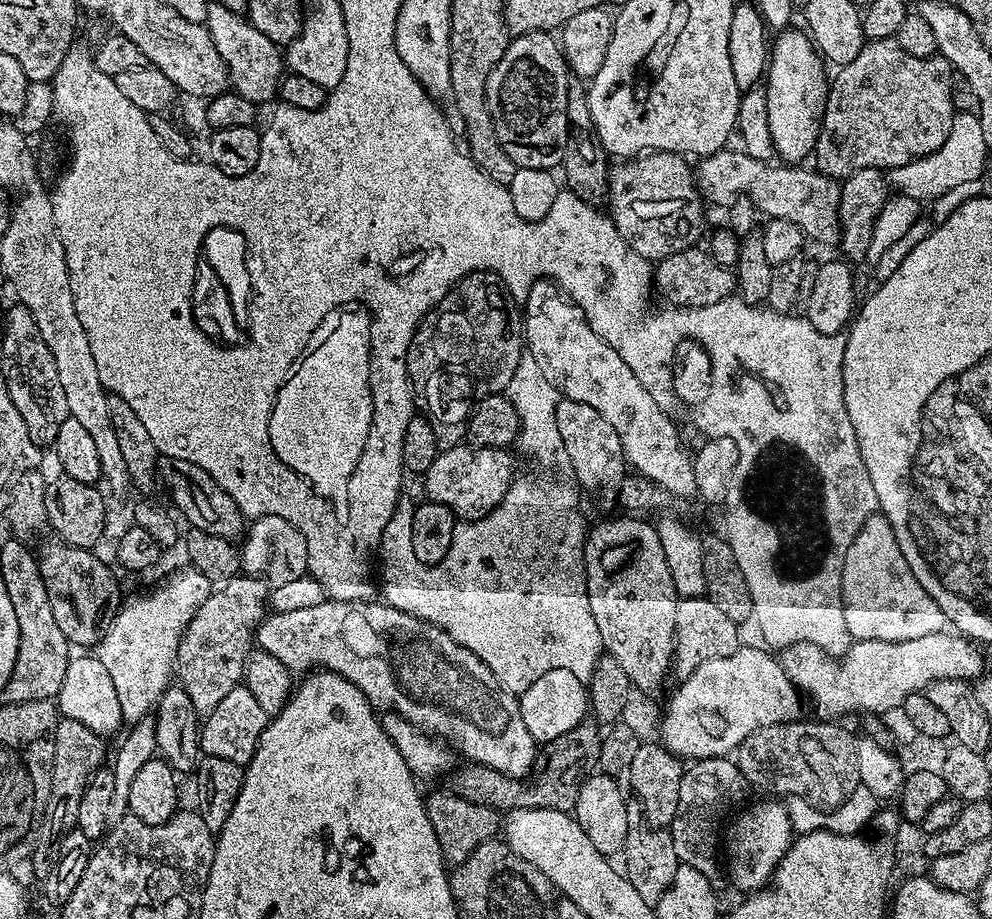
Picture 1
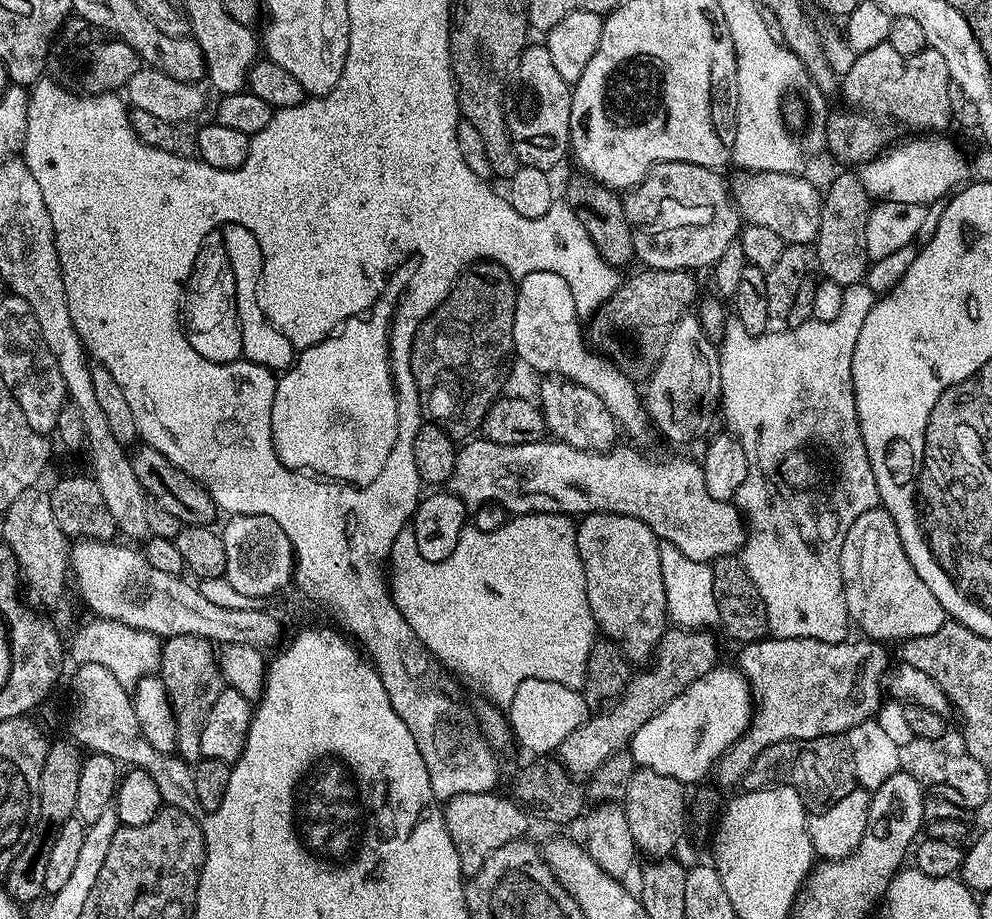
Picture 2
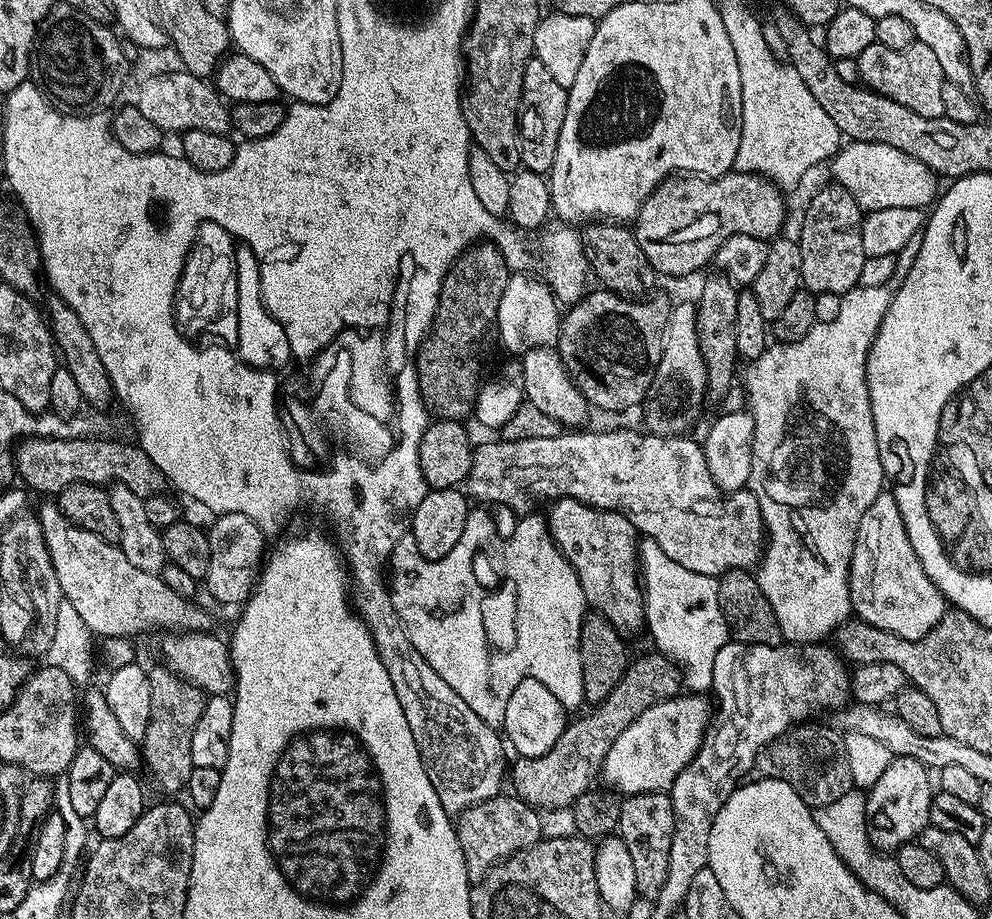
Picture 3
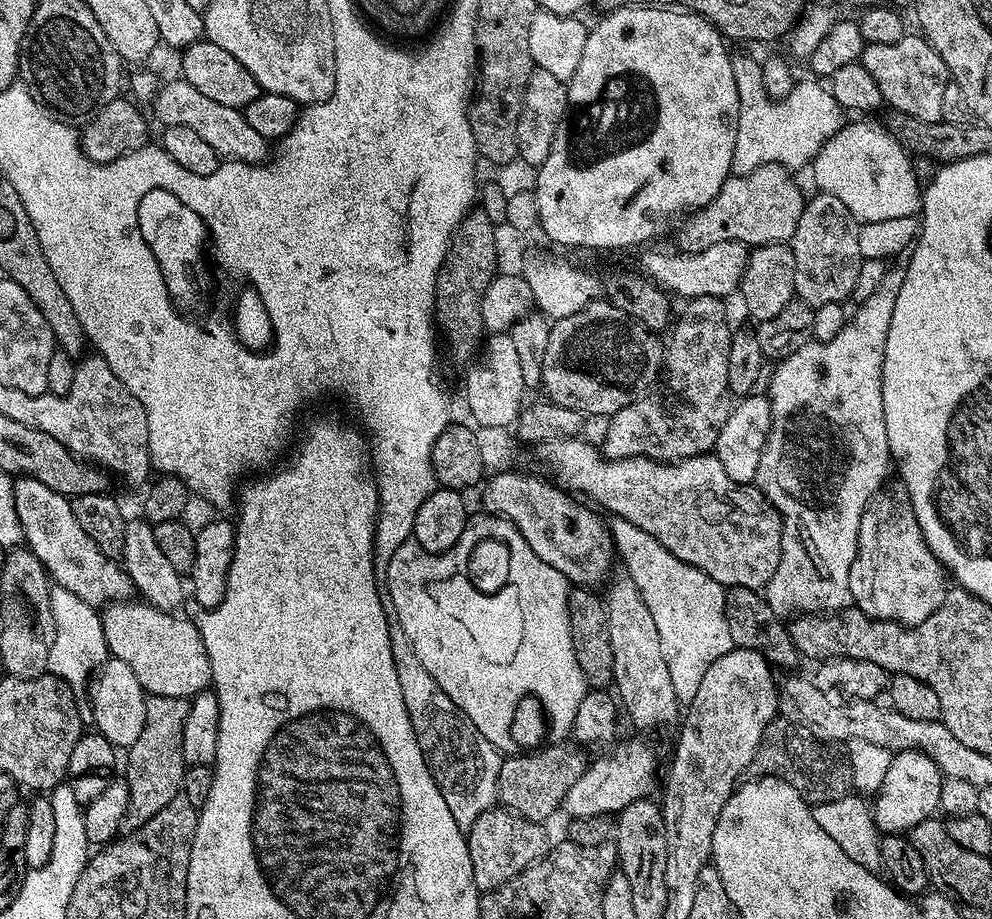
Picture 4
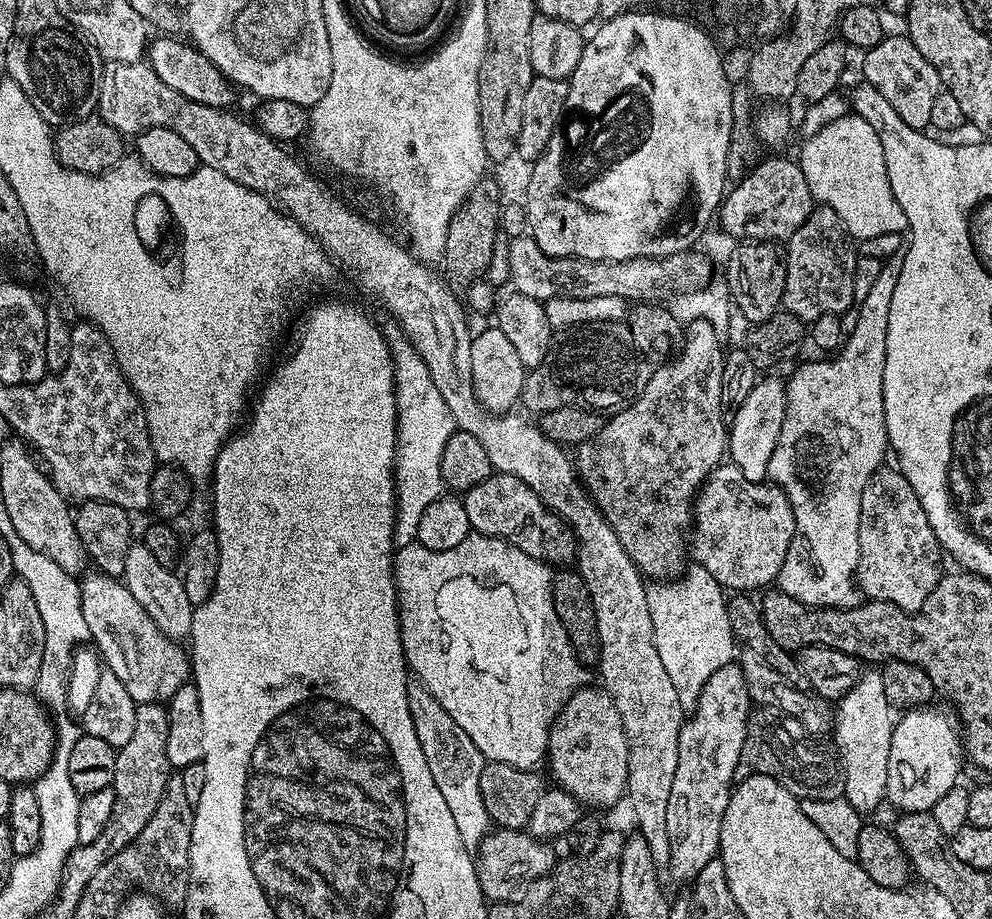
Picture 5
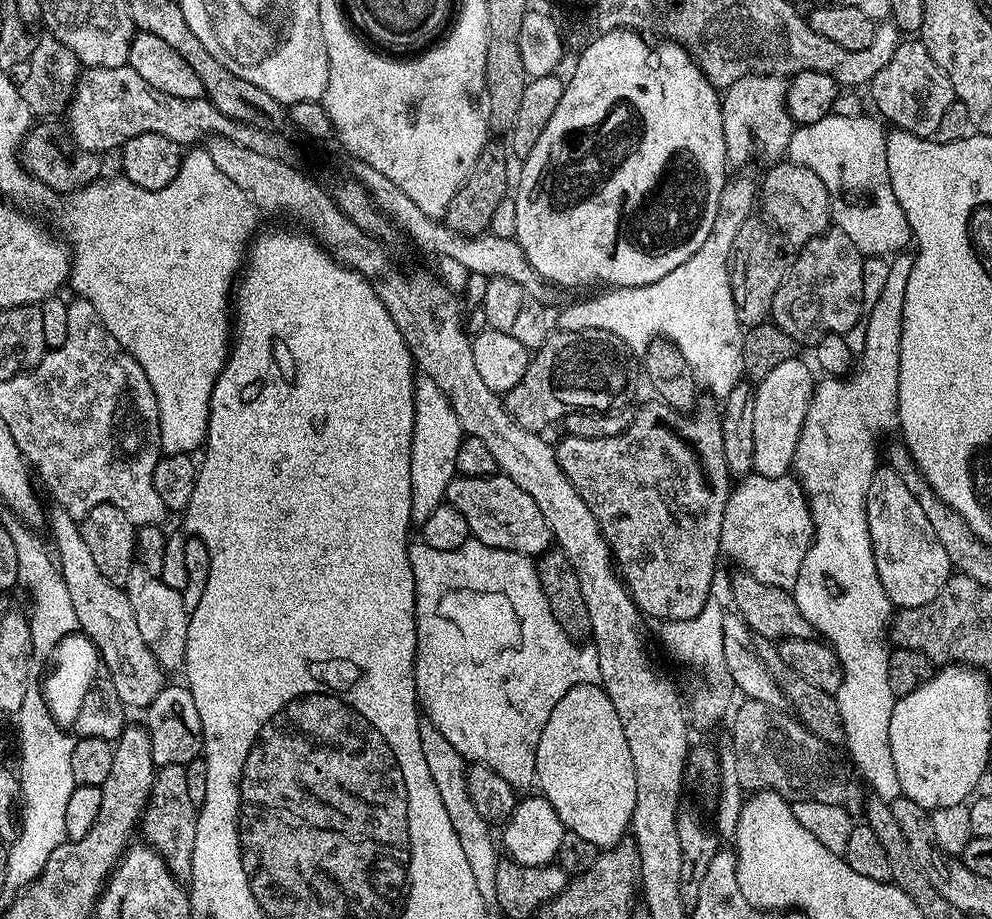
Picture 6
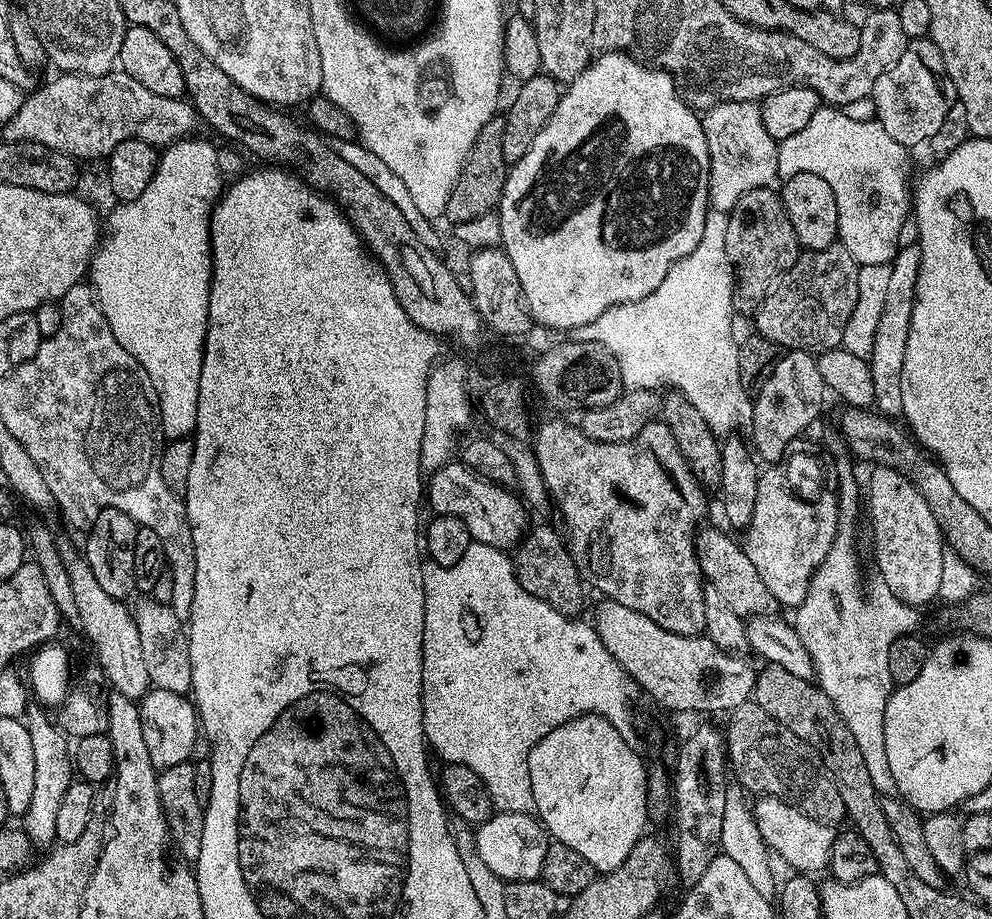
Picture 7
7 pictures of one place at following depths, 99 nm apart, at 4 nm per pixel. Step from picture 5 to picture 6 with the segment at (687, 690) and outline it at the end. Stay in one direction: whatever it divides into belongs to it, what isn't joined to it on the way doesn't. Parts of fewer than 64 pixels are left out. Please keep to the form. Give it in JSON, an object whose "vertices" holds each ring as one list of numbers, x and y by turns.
{"vertices":[[709,602,692,620,670,620,661,627,664,629,661,630,660,636,664,639,665,646,676,655,677,662,693,668,696,672,702,672,708,682,705,688,698,689,692,696,690,724,695,731,697,728,700,732,708,732,713,727,712,732,720,724,718,722,723,718,724,711,725,716,729,711,728,704,724,701,724,692,720,689,732,684,730,674,726,670,726,657,722,654,722,622,725,615,725,609,720,609,715,602]]}

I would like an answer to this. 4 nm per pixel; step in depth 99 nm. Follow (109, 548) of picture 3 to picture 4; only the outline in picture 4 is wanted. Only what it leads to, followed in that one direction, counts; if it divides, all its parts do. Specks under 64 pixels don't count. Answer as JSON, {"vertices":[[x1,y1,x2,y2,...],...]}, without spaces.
{"vertices":[[21,476,14,484,14,507,18,510,18,522,22,522,24,544,42,562,44,571,57,588,78,594,82,602,93,606,107,606,113,602,124,602,133,595,132,580,113,557,102,554,94,546,94,538,78,526,74,518,71,499,55,493,34,478]]}

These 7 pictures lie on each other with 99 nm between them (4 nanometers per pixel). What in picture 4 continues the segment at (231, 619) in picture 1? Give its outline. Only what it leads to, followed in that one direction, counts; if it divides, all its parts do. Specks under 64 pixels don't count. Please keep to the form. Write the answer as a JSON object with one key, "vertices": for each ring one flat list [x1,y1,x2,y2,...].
{"vertices":[[145,695,141,733,126,752,128,815,124,817,125,829,140,828,150,822,150,818,154,818,162,806,170,806,172,799,181,795,186,767,182,754,182,726,185,725,188,705,187,699]]}

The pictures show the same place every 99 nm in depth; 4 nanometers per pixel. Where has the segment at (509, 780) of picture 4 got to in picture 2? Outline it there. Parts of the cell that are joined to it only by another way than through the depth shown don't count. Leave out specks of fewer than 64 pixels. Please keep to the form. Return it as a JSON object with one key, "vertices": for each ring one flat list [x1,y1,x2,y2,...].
{"vertices":[[669,627,654,653,656,664,649,663,644,666,649,668,642,669,637,676,635,673,618,699,589,715,588,721,578,726,578,730,574,730,574,734,570,734,570,738,560,744,558,760,569,776,590,777,602,762,619,753,631,741,632,735,651,716,658,714,658,710,662,710,662,706,678,698,678,694,682,694,686,686,698,682,698,678,705,676,711,668,717,667,716,640,712,634,708,630]]}

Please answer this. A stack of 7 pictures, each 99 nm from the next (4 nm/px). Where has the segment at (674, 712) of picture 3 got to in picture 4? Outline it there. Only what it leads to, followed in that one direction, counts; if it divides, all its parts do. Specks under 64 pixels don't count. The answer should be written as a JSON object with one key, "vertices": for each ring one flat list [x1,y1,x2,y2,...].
{"vertices":[[628,740,625,744,618,744,611,749,613,752,609,756,602,756,594,761,593,764,591,761,585,767,582,778,578,778,578,782,574,782,574,786,570,786,562,808,571,819,590,819,594,816,611,817,613,814,621,812,626,806,630,806,630,802,638,802,639,800,645,799,651,793,648,791,651,790,652,783,656,780,655,750,644,740]]}

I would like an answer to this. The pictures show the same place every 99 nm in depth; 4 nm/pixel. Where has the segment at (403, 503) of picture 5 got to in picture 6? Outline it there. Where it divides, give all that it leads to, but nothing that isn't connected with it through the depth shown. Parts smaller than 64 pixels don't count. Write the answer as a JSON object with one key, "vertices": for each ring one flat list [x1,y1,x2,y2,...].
{"vertices":[[417,379,414,394,414,434,410,446,413,525,424,524,438,505,445,503,450,482,458,475,458,446,464,441,465,435,458,422,458,414,454,414,446,394,442,394,442,390,438,390,432,380]]}

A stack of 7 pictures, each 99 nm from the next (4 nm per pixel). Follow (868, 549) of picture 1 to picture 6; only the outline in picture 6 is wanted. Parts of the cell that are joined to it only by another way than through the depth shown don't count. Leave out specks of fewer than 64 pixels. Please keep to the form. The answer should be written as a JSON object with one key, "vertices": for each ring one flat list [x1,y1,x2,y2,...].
{"vertices":[[877,467,866,494,866,522,874,550,874,566,892,605,902,609,930,602,953,575,950,554,938,542,938,534,934,534,934,526,930,526,922,506,918,506,918,498,906,490,906,482,898,478,894,469]]}

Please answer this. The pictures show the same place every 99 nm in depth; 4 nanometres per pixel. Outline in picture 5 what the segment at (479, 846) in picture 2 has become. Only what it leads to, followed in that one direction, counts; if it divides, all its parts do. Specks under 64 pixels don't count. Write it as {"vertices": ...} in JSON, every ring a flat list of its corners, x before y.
{"vertices":[[496,828,489,831,474,859,478,882,485,897,492,902,513,899,525,886,531,886,541,876,547,876,558,863,551,843,537,842,527,831,519,828]]}

